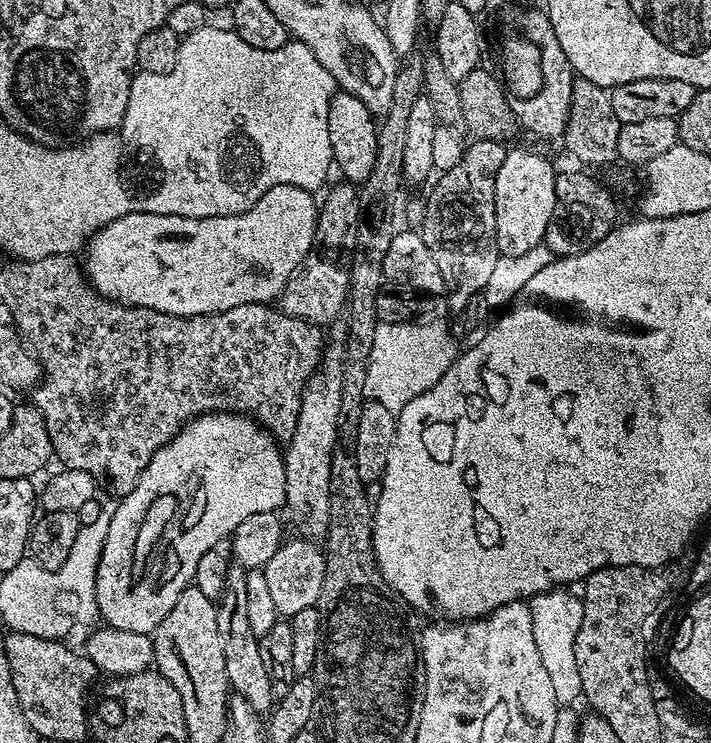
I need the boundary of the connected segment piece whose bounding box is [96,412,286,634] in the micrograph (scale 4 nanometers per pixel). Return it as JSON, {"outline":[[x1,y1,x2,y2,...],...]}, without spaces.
{"outline":[[205,412,204,415,189,420,175,438,166,446,162,446,162,450,158,450,158,454,154,454,154,458,146,466,138,486,134,486,134,490,130,490,130,494,126,494,117,503,120,504,117,508,111,509,110,530,106,534,106,542,102,546,100,561,96,564,96,605,100,608,103,623,107,627,118,630,134,630,149,634,155,632,162,622,162,618,166,618,166,614,170,614,170,610,174,610,174,602,178,602,178,598,182,598,182,590,186,590,195,581,198,562,201,561,202,556,207,551,219,549,222,544,220,540,227,541,236,528,242,526,242,522,246,522,246,518,251,518,254,514,266,514,267,512,276,512,280,508,283,509,286,504,285,494,284,452,276,437,267,431,263,424,257,422,253,417,239,412]]}

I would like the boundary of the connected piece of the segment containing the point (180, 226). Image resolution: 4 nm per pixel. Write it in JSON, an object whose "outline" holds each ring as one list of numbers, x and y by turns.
{"outline":[[279,184,262,194,254,206,233,216,186,218,149,212,126,214,98,229,87,241,88,283,108,300,175,316,209,316,243,304,268,304,279,297,292,273,304,263,316,236,317,213,310,205,300,204,300,196,301,189]]}

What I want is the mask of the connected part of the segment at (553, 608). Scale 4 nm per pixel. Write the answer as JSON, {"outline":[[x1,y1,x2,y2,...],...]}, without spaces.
{"outline":[[553,590,531,597,530,607,534,618,534,642,542,657,542,666,546,666,546,674,550,674,557,705,575,705,575,700,579,701,584,694,582,678,578,674,578,662,574,662,574,638,578,638,578,630,584,621,583,599,567,590]]}

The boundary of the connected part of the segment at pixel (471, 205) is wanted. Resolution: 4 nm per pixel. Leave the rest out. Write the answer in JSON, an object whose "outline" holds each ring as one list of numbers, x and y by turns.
{"outline":[[473,139,459,164,436,179,426,204,420,233,442,273,452,311,463,313,470,298,483,293,501,256,497,242,497,176,507,152,503,141]]}

